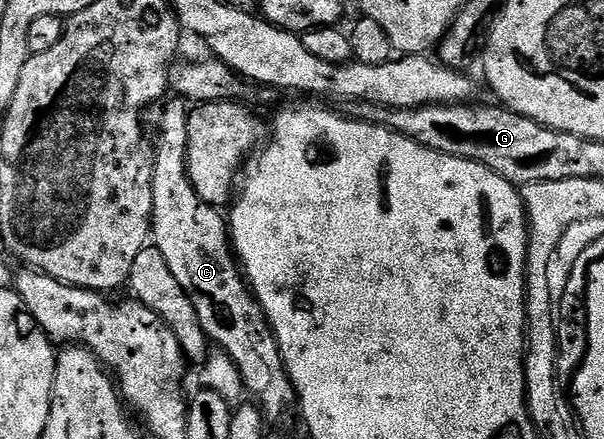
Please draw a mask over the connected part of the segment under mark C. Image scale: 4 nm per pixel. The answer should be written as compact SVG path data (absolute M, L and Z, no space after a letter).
M181 99L166 100L165 110L161 113L161 130L157 133L157 149L155 145L155 160L153 162L153 224L151 226L151 241L156 252L167 259L167 267L171 267L171 275L179 279L179 287L187 291L191 303L195 307L195 315L199 315L199 323L203 323L203 331L210 342L220 352L229 356L239 367L239 375L245 384L245 392L251 398L252 404L260 409L266 422L273 423L284 413L294 412L298 404L297 393L279 351L279 343L273 334L265 312L253 295L253 290L246 281L244 272L234 254L229 240L229 226L220 208L209 205L195 191L187 171L187 123L190 110Z

